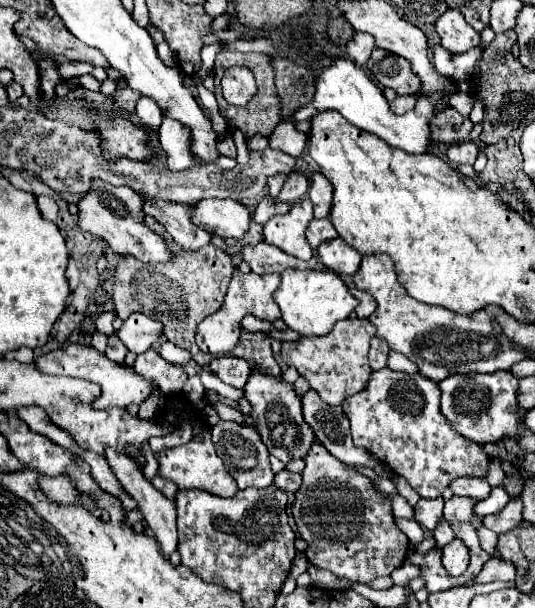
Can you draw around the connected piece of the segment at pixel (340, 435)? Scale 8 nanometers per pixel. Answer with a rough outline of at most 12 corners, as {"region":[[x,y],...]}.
{"region":[[315,390],[303,396],[303,418],[315,438],[343,464],[379,462],[351,440],[341,406]]}

